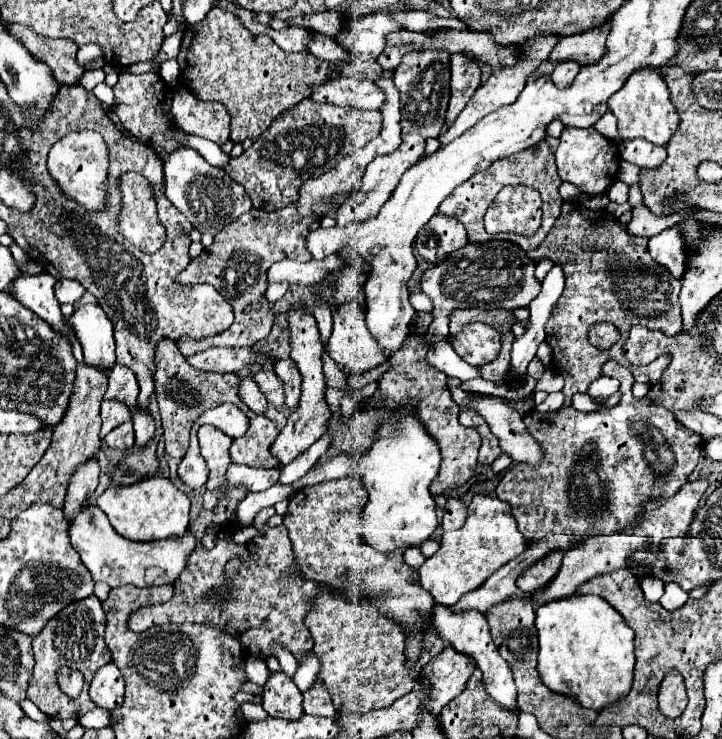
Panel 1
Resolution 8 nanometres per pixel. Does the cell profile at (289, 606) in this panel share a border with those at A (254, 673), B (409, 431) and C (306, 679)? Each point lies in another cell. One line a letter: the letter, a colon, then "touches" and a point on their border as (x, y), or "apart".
A: touches (254, 656)
B: touches (236, 509)
C: touches (304, 653)

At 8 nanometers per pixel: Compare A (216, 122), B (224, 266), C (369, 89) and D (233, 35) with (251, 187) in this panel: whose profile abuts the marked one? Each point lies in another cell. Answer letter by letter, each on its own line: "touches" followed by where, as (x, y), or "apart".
A: apart
B: touches (323, 173)
C: touches (342, 105)
D: touches (278, 115)

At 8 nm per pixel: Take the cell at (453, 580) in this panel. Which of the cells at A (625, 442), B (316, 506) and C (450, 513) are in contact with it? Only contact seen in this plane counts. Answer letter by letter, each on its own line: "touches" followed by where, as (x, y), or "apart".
A: touches (513, 516)
B: touches (423, 588)
C: touches (462, 523)

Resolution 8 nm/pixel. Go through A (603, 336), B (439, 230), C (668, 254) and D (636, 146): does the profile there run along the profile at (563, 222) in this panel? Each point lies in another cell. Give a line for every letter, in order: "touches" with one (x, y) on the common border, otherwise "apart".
A: touches (611, 344)
B: apart
C: touches (658, 263)
D: apart

